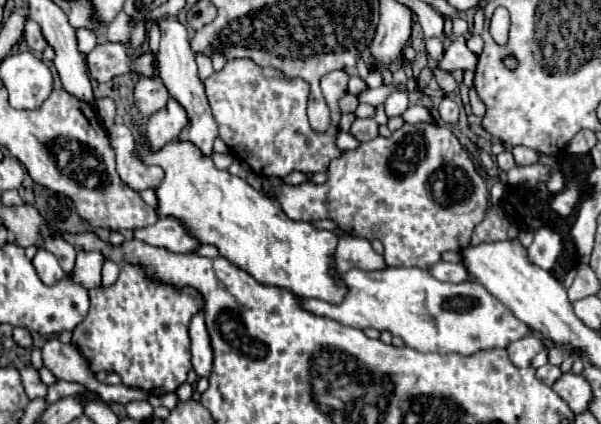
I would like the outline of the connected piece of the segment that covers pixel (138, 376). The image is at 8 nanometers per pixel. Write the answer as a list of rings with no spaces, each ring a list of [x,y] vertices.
[[[123,264],[117,282],[111,286],[91,288],[89,298],[89,312],[85,320],[73,330],[71,344],[83,354],[93,374],[103,370],[117,372],[125,386],[141,388],[157,396],[175,392],[187,380],[187,372],[191,370],[187,324],[191,322],[191,316],[195,316],[195,312],[203,310],[203,296],[195,288],[175,288],[173,284],[153,280],[147,274],[147,268],[143,268],[141,264]]]

